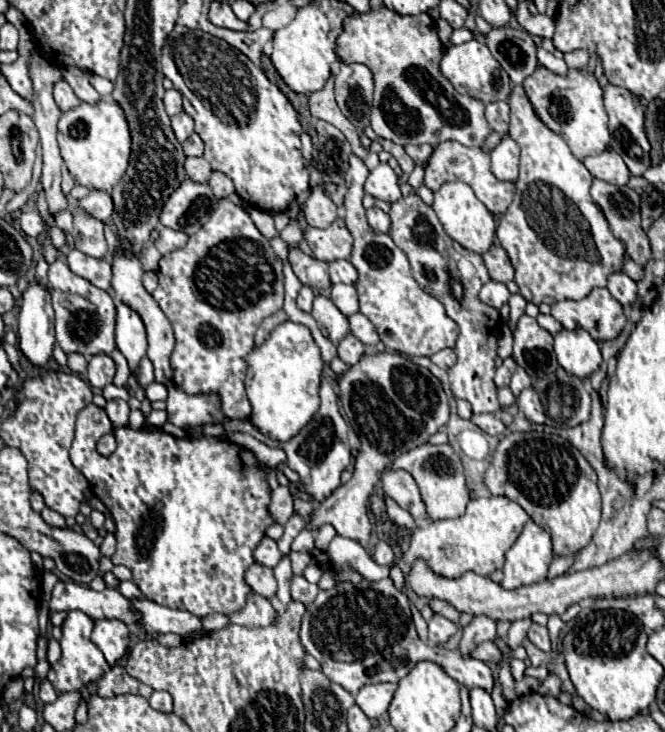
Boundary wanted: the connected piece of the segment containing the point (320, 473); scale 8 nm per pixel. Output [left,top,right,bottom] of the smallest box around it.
[279,378,351,502]

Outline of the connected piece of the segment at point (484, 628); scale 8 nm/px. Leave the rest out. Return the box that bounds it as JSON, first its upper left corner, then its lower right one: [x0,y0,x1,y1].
[459,616,495,656]

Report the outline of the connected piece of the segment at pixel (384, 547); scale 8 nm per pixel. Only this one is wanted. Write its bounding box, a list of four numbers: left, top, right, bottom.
[373,540,395,564]

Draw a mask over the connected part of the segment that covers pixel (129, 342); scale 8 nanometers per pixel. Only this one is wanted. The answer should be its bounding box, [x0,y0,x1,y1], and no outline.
[115,300,147,372]

